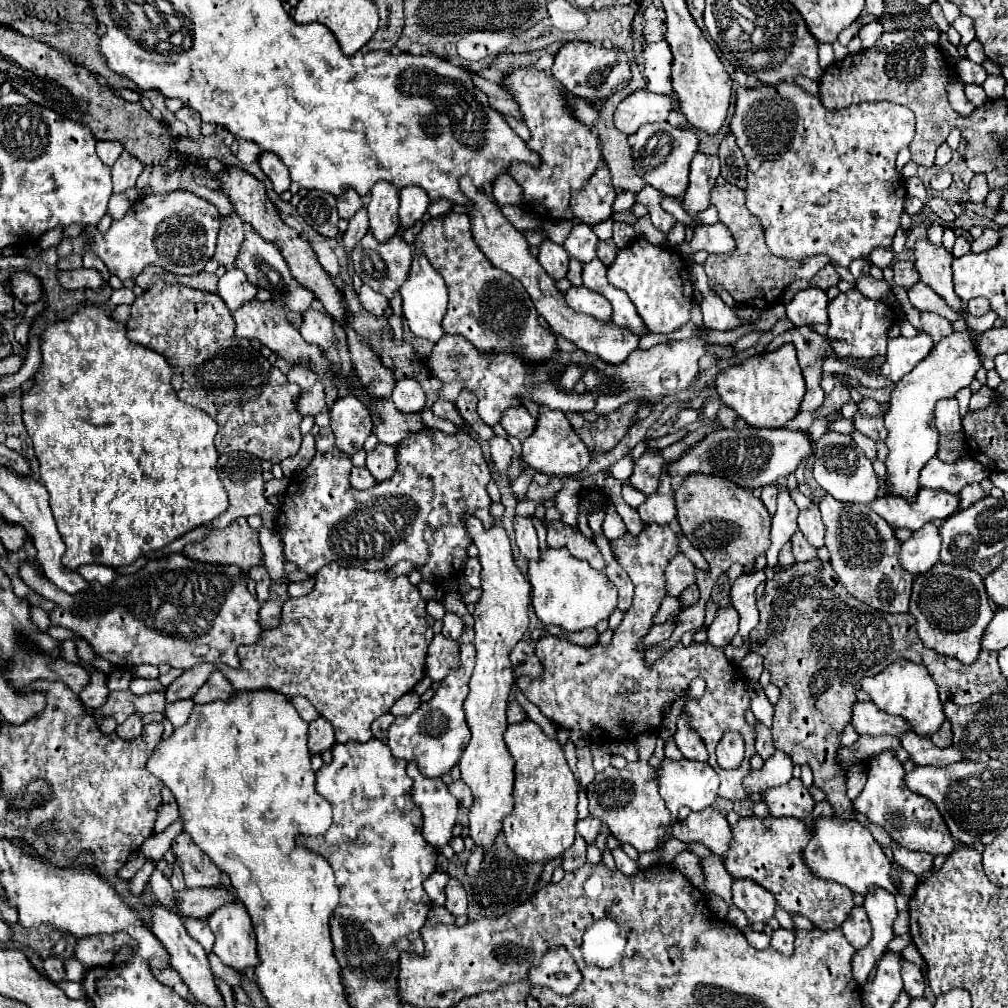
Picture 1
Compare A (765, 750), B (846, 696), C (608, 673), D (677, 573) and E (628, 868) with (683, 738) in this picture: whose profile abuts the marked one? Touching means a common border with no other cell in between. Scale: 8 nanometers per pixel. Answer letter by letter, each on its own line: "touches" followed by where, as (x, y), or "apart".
A: apart
B: apart
C: touches (697, 735)
D: apart
E: apart

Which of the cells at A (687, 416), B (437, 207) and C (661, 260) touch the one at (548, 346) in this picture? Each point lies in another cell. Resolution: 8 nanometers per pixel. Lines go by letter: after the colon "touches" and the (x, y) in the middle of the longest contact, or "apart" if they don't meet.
A: apart
B: touches (443, 215)
C: apart

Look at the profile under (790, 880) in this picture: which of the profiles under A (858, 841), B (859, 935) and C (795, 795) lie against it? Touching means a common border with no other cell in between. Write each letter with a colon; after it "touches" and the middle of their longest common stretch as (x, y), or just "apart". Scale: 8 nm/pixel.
A: touches (812, 871)
B: touches (847, 917)
C: touches (789, 816)

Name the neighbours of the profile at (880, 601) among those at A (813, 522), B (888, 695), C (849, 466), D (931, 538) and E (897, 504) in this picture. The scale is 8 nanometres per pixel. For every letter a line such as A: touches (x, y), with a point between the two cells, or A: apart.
A: touches (822, 522)
B: apart
C: touches (846, 502)
D: touches (901, 564)
E: touches (881, 517)

